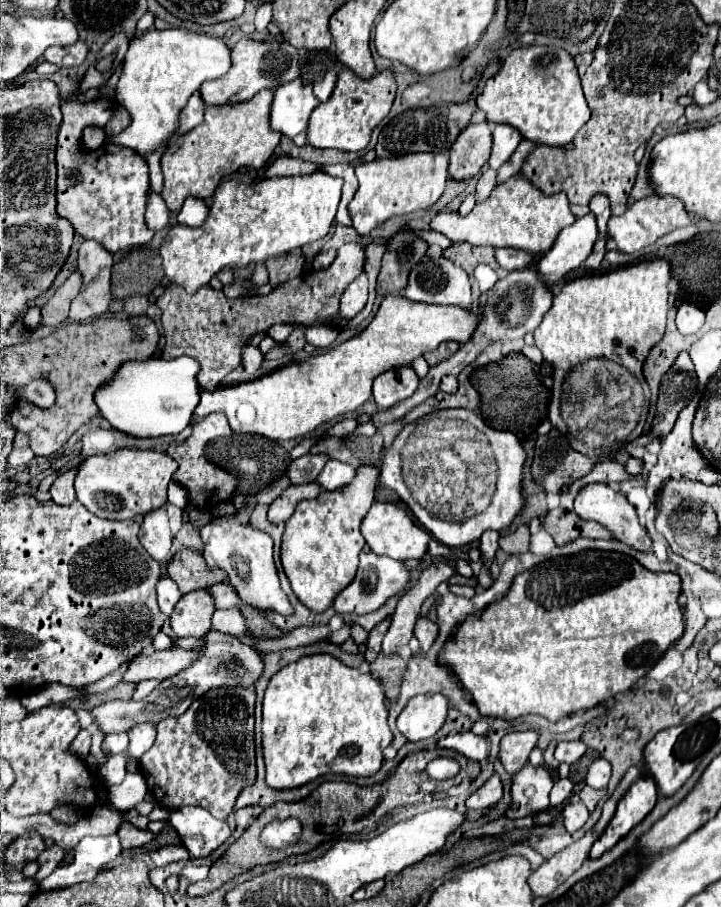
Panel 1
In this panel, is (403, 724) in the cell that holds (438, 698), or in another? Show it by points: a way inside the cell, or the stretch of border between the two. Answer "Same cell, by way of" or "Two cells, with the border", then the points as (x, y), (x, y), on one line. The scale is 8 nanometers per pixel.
Same cell, by way of (421, 715)

